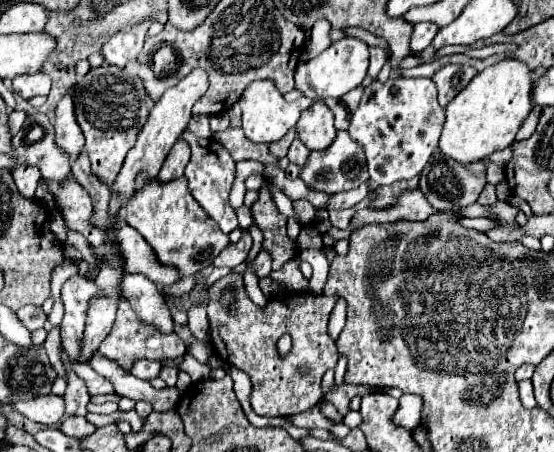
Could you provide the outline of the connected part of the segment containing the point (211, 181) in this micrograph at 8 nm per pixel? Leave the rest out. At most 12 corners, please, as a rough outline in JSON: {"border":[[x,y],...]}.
{"border":[[187,130],[189,190],[225,234],[237,228],[229,204],[235,160],[215,140]]}

